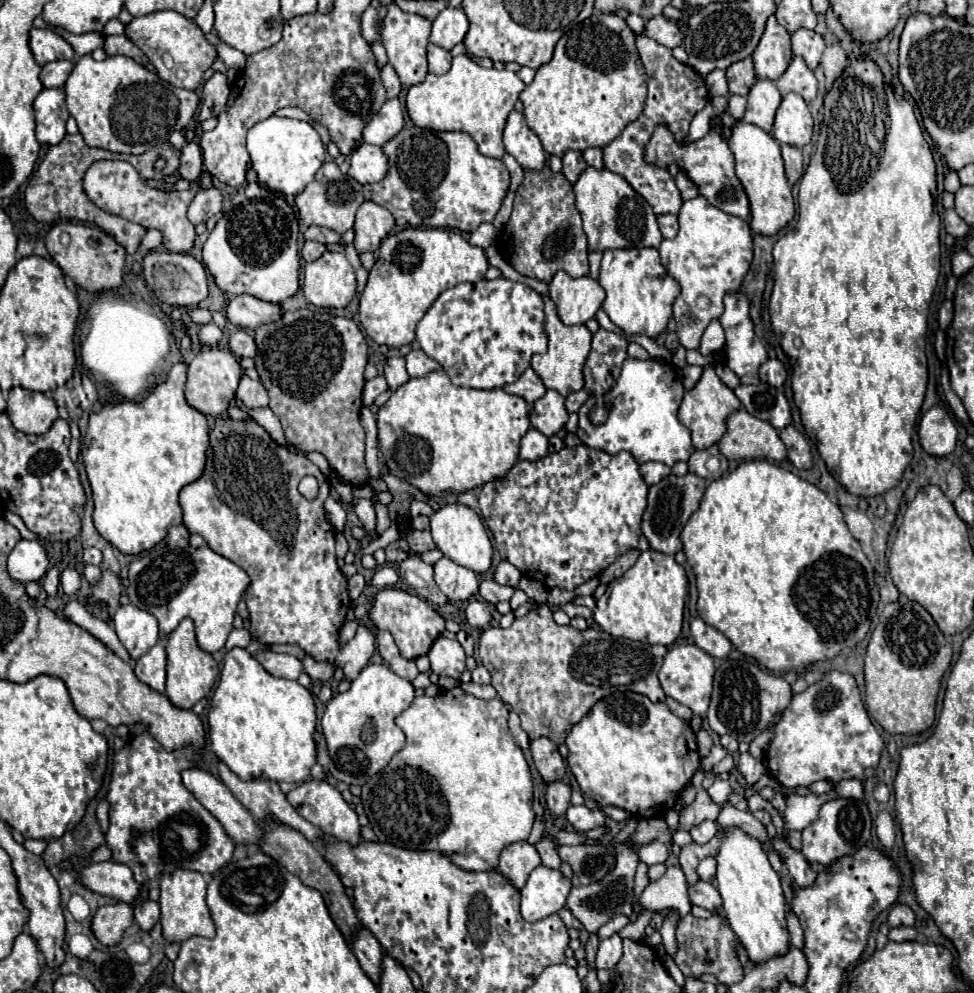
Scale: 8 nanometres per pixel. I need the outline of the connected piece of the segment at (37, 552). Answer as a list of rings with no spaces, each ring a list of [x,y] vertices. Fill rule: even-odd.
[[[20,541],[8,555],[8,575],[26,585],[44,577],[48,569],[48,557],[38,541]]]

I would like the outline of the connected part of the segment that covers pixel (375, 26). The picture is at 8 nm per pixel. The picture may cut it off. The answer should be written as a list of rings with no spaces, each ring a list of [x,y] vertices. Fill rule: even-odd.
[[[372,5],[362,13],[362,17],[360,17],[360,29],[362,29],[362,37],[368,43],[374,43],[378,39],[380,21],[378,21],[378,11]]]

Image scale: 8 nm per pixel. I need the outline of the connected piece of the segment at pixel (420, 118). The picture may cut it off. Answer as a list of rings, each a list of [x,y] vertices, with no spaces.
[[[458,55],[452,59],[448,73],[428,73],[420,85],[408,89],[406,113],[416,127],[432,131],[464,131],[478,143],[480,153],[484,153],[486,157],[502,159],[502,131],[508,113],[514,109],[514,103],[518,101],[518,95],[524,87],[524,81],[514,71],[498,71],[494,67],[486,69],[466,55]]]

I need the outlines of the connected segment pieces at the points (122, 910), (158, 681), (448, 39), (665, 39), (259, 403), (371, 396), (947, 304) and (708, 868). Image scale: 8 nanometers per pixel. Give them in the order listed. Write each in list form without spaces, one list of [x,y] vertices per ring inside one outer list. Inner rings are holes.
[[[112,903],[100,907],[92,917],[94,937],[106,947],[116,945],[122,939],[124,929],[128,929],[134,923],[132,913],[134,911],[128,903]]]
[[[156,643],[144,657],[140,657],[134,665],[136,677],[152,687],[158,693],[166,689],[166,649],[164,645]]]
[[[448,7],[442,9],[438,17],[432,21],[430,43],[450,51],[456,43],[462,43],[466,33],[468,33],[468,17],[464,15],[464,11],[460,7]]]
[[[656,15],[656,17],[648,19],[648,21],[644,23],[642,35],[652,37],[654,41],[658,41],[660,45],[664,45],[664,47],[668,47],[668,49],[678,47],[678,45],[682,43],[682,39],[684,39],[684,35],[680,33],[678,25],[676,25],[674,21],[670,21],[670,19],[662,17],[662,15]]]
[[[242,377],[240,379],[240,387],[238,387],[236,395],[248,409],[268,407],[268,393],[266,393],[266,389],[258,381],[252,381],[250,377]]]
[[[376,375],[374,379],[368,379],[366,385],[364,385],[364,393],[362,393],[362,401],[364,401],[364,405],[366,405],[366,407],[372,405],[374,399],[376,399],[380,393],[384,393],[386,389],[388,389],[388,385],[386,385],[384,375]]]
[[[945,300],[938,310],[938,323],[941,329],[948,329],[954,316],[954,307],[952,300]]]
[[[714,857],[702,859],[700,865],[698,865],[698,875],[700,875],[702,881],[714,879],[714,875],[716,875],[716,859],[714,859]]]

